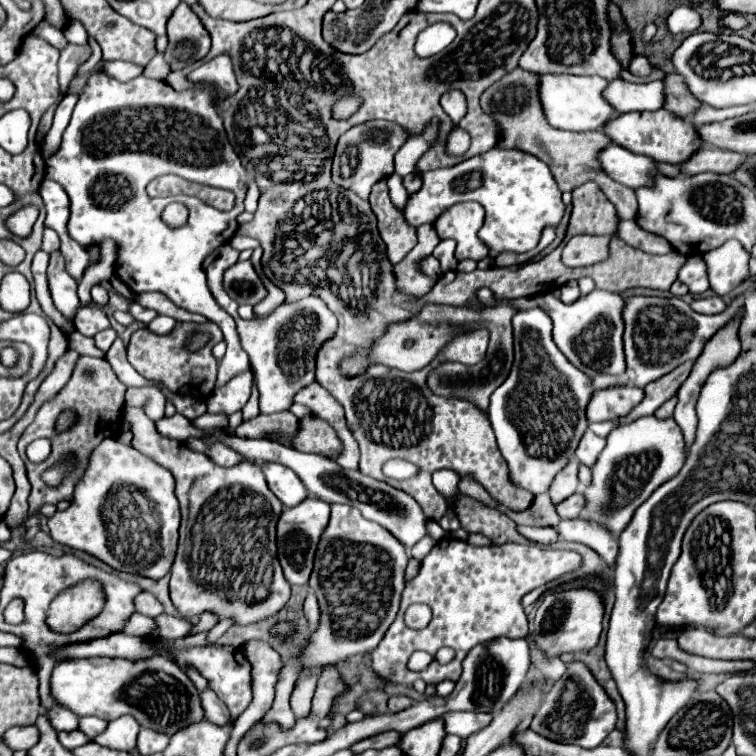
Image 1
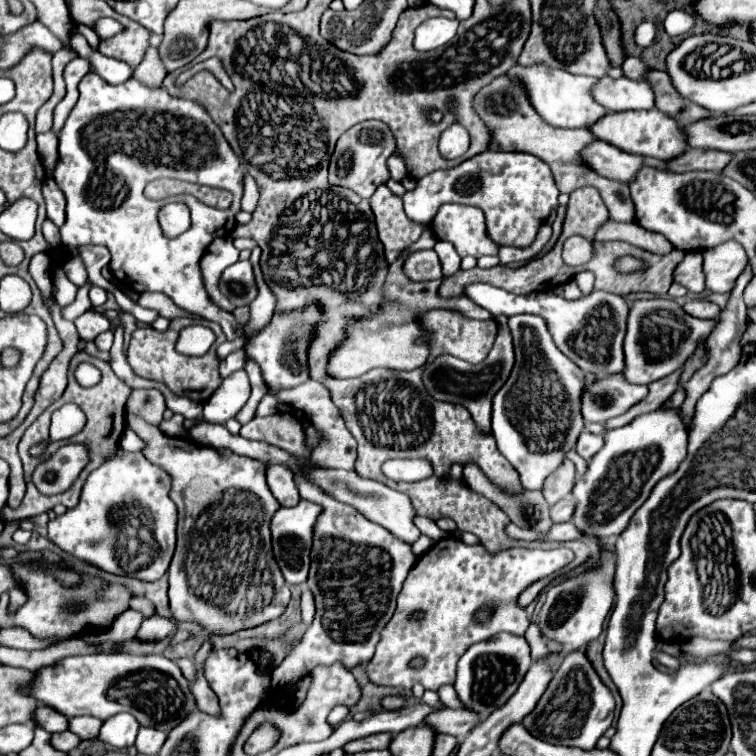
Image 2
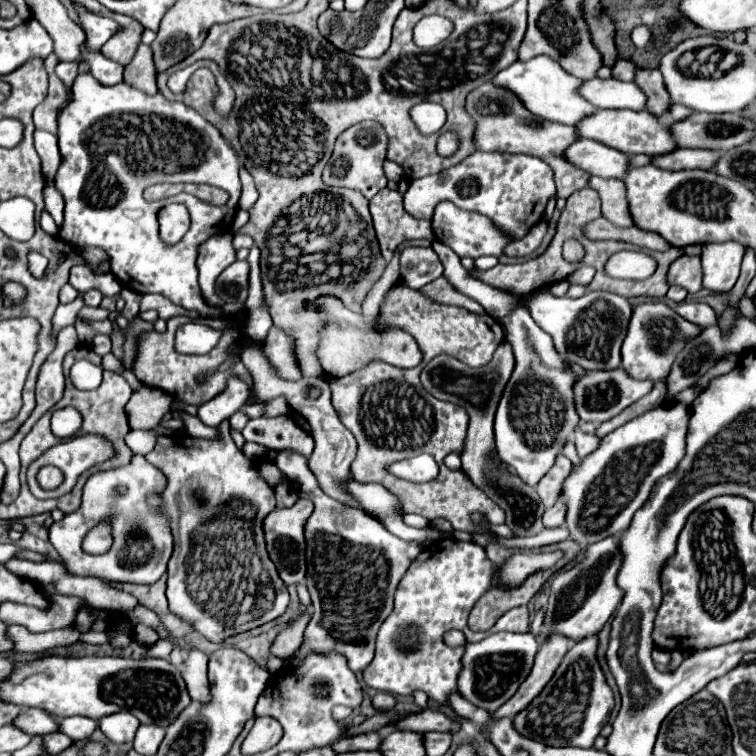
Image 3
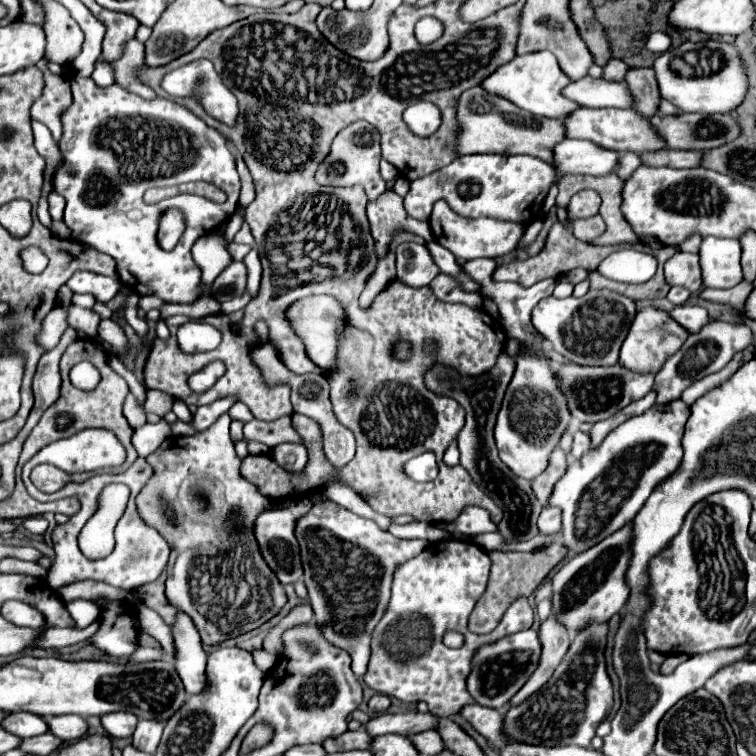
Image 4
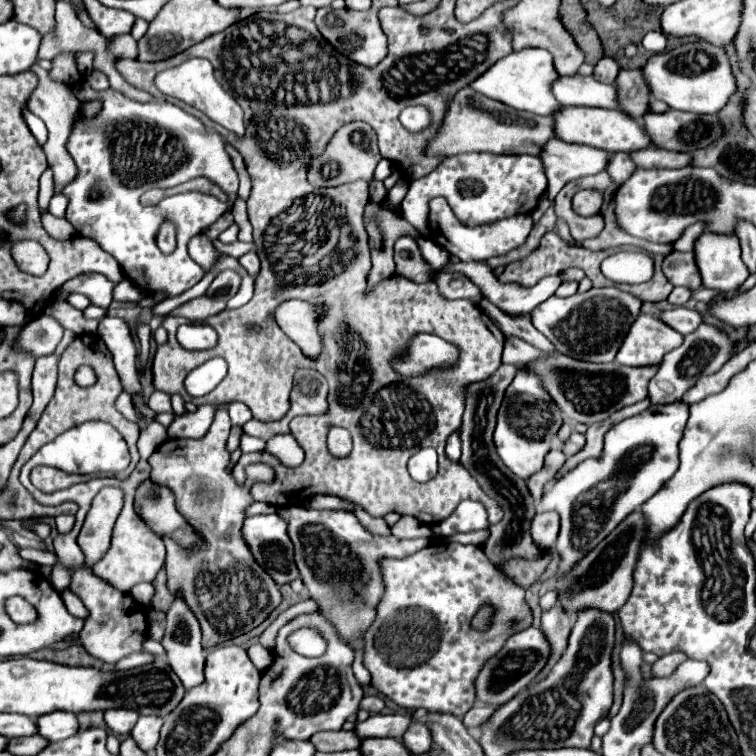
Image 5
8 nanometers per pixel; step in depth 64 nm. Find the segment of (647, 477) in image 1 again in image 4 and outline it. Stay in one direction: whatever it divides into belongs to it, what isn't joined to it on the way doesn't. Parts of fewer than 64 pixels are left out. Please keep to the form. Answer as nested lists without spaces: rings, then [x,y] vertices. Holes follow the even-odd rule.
[[[674,400],[672,404],[664,404],[664,406],[656,404],[648,412],[634,416],[632,420],[626,420],[624,424],[614,428],[604,438],[604,442],[600,444],[596,452],[588,452],[580,460],[568,466],[566,474],[556,482],[548,498],[548,506],[556,506],[562,510],[562,544],[568,548],[568,552],[580,554],[586,548],[592,548],[598,542],[602,542],[606,536],[610,536],[618,528],[622,528],[626,522],[630,522],[636,516],[636,512],[644,506],[644,500],[648,500],[654,488],[662,480],[672,476],[672,472],[676,472],[682,460],[680,440],[682,440],[684,424],[688,416],[690,416],[690,410],[682,400]]]

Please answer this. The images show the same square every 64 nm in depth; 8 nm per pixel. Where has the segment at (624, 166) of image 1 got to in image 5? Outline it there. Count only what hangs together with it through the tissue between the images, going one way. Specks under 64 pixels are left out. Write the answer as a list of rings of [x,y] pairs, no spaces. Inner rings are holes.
[[[558,138],[548,140],[538,158],[544,164],[544,172],[548,176],[548,194],[554,198],[564,184],[576,178],[584,178],[596,172],[602,172],[608,162],[608,152],[580,146],[580,144],[566,144]]]

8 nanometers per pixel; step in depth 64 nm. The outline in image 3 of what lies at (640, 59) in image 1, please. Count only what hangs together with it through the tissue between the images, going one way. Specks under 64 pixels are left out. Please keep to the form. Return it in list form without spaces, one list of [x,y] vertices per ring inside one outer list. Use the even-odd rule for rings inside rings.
[[[616,60],[616,64],[612,66],[612,78],[624,80],[624,82],[630,82],[634,72],[636,72],[636,66],[630,60]]]

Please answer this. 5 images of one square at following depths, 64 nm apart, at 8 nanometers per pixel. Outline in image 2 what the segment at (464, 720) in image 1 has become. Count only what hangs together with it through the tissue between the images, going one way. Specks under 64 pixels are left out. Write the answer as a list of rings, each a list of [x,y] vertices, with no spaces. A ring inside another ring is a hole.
[[[436,710],[430,712],[422,724],[430,726],[434,732],[444,732],[450,736],[464,736],[468,734],[476,724],[480,722],[480,716],[470,710]]]

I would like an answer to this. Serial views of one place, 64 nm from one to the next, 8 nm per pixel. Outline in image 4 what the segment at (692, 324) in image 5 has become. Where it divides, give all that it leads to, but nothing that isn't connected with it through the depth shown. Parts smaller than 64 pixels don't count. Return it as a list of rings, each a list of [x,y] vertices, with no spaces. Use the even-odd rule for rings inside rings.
[[[682,304],[682,306],[676,306],[670,316],[686,330],[686,332],[698,332],[704,324],[708,324],[708,312],[700,306],[688,306],[688,304]]]

